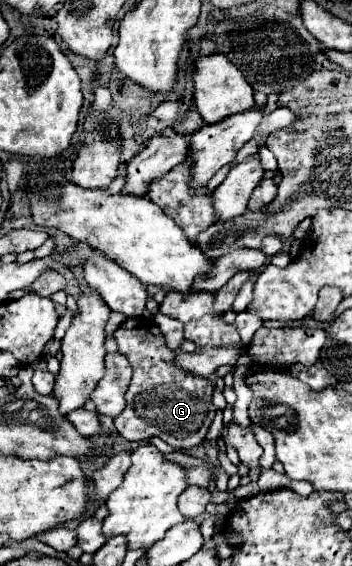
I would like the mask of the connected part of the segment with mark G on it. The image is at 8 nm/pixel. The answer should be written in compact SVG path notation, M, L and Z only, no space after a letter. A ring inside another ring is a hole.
M147 317L125 319L115 331L119 351L127 355L133 367L133 379L125 393L125 411L113 419L115 429L127 441L145 443L151 437L167 441L175 449L189 449L201 445L207 437L209 425L215 417L215 407L211 403L213 383L199 375L189 375L173 363L173 351L167 347L157 323ZM133 409L147 409L147 415L133 413Z

